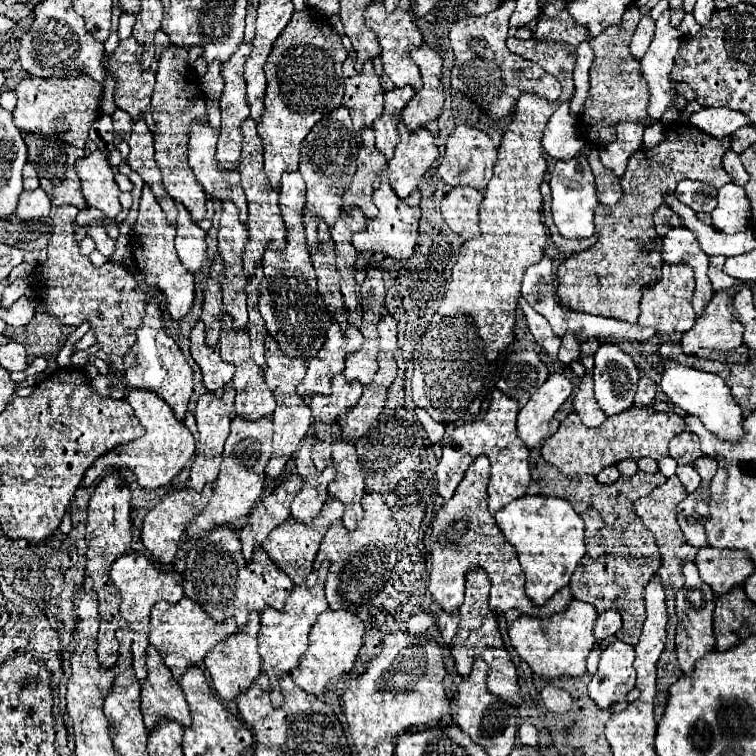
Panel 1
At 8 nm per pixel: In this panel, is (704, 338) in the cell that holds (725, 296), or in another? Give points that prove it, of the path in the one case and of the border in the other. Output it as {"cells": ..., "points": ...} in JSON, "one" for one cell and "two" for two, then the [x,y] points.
{"cells":"one","points":[[711,325]]}

